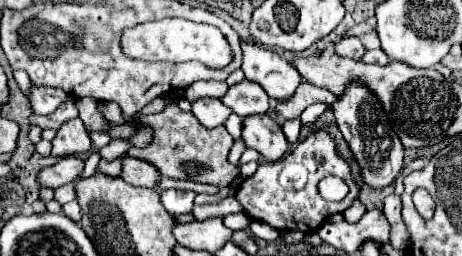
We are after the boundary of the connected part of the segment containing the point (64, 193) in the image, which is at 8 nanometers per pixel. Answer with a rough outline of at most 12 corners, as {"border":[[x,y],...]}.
{"border":[[75,182],[57,188],[59,204],[75,200]]}

